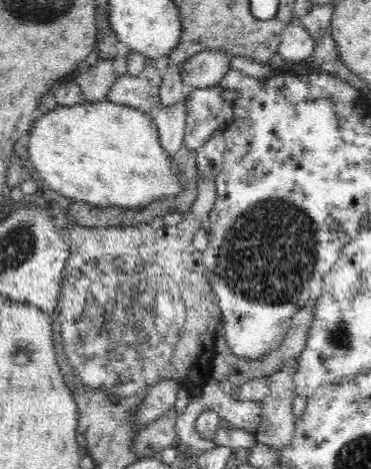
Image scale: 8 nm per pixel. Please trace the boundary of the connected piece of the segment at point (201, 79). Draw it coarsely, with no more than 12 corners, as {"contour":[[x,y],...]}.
{"contour":[[221,50],[181,64],[191,90],[218,85],[232,57]]}

